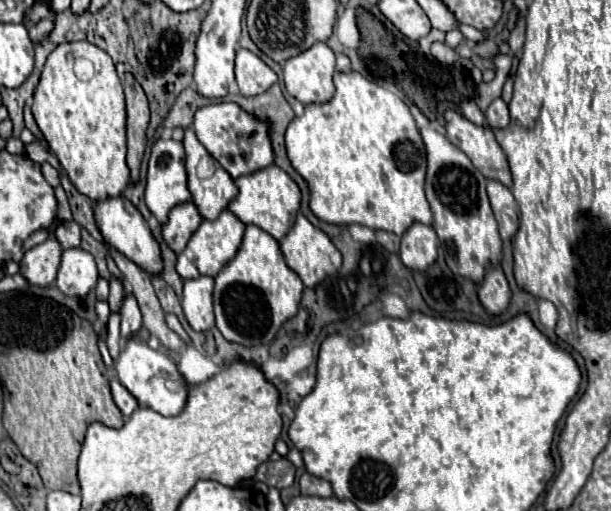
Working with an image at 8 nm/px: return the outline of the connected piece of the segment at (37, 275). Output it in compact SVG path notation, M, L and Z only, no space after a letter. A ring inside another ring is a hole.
M49 237L45 243L31 247L25 251L21 263L19 263L19 273L31 283L39 287L49 287L55 281L55 271L59 269L59 255L61 255L61 245L57 239Z

